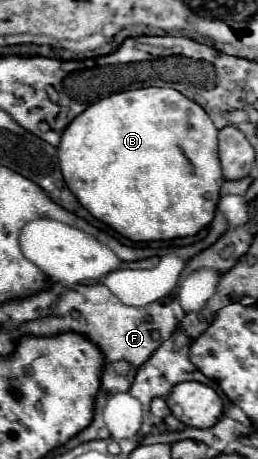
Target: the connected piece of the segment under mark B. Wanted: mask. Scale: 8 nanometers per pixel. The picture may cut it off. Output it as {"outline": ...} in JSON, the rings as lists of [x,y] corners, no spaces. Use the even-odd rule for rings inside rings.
{"outline":[[[138,88],[138,90],[128,90],[128,92],[120,92],[120,94],[112,94],[108,98],[102,98],[98,102],[94,102],[92,106],[88,106],[82,114],[78,114],[70,126],[62,132],[62,140],[58,146],[58,156],[62,154],[62,176],[64,182],[68,184],[68,188],[76,194],[78,202],[100,222],[108,224],[112,230],[116,230],[120,236],[132,240],[132,242],[158,242],[158,240],[174,240],[174,238],[186,238],[186,236],[194,236],[198,234],[202,228],[206,228],[216,212],[216,204],[218,204],[218,192],[220,186],[224,182],[222,178],[222,170],[220,170],[220,160],[218,160],[218,130],[212,124],[212,120],[208,118],[208,114],[202,110],[202,106],[198,106],[196,102],[188,100],[186,96],[182,96],[178,90],[174,88]]]}

